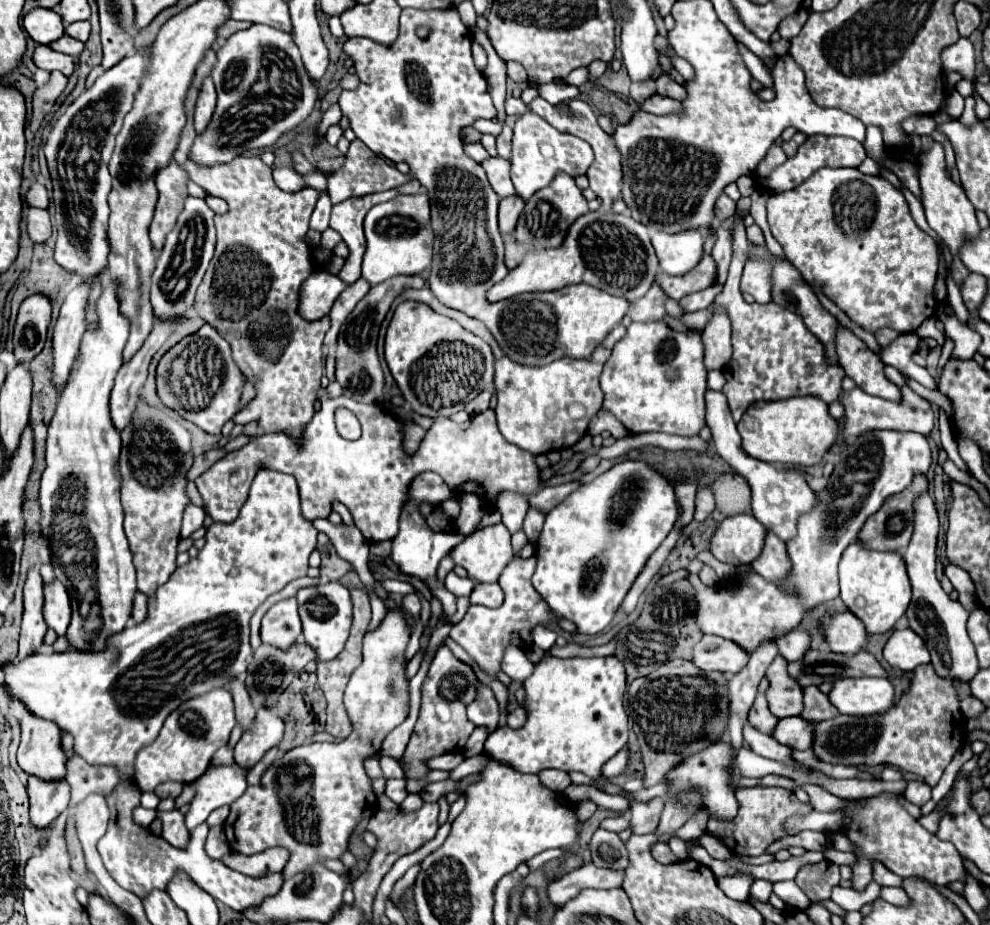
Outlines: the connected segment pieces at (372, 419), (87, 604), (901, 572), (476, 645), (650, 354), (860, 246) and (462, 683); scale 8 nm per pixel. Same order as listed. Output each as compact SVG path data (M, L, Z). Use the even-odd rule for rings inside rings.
M323 387L319 389L317 399L321 401L321 411L317 411L313 421L307 425L303 445L287 439L287 435L259 435L239 451L227 453L195 479L203 499L203 509L215 523L233 523L237 519L243 503L247 501L251 481L259 469L291 473L297 479L301 515L307 521L325 519L331 513L331 501L341 501L349 509L355 527L359 527L369 543L391 541L399 533L399 515L407 503L411 481L425 471L443 475L445 483L451 485L457 495L475 491L475 495L489 503L497 491L509 489L527 493L529 505L543 513L551 511L551 507L559 505L567 493L579 487L575 481L557 487L543 487L539 483L535 457L503 439L495 423L495 411L491 409L471 417L467 423L453 423L447 417L437 417L419 451L415 455L407 455L401 447L403 431L399 419L381 405L365 405L345 395L331 399ZM337 407L347 407L359 419L363 427L359 441L345 441L337 433L333 421Z
M107 283L103 295L97 303L99 327L95 331L87 331L83 335L79 347L79 361L71 369L71 379L59 395L57 411L49 425L47 437L47 469L41 479L41 529L51 547L51 565L55 569L55 577L67 587L71 595L73 617L69 629L65 633L69 645L77 651L103 651L107 639L115 633L121 633L131 617L133 599L135 599L135 567L133 555L129 551L129 543L123 531L123 507L119 501L119 451L121 439L119 431L113 427L109 417L109 393L113 387L113 379L121 367L121 353L129 335L129 321L117 309L117 285Z
M859 539L851 547L847 547L843 559L839 561L839 587L843 603L859 621L863 621L869 635L891 631L897 619L907 611L911 601L911 585L901 555L893 551L867 551L865 547L861 547Z
M535 557L531 559L523 559L523 561L515 561L509 563L499 581L501 581L501 589L505 591L505 603L497 609L489 609L489 607L481 607L481 605L471 605L469 611L465 613L463 621L457 623L451 629L451 639L457 641L477 663L483 671L487 671L489 675L495 675L501 669L501 657L505 647L513 641L517 643L521 649L531 647L531 633L535 625L543 625L549 619L555 621L557 617L551 615L547 611L547 603L543 603L543 599L539 599L539 593L531 587L531 575L535 571Z
M631 323L627 335L615 343L611 357L607 359L601 373L601 389L605 393L603 407L609 409L629 433L665 431L673 435L693 437L705 425L705 391L707 391L707 369L703 365L703 341L701 331L685 329L681 333L667 327L667 323Z
M819 169L807 181L803 181L799 187L791 189L791 191L783 191L779 195L771 195L769 201L767 201L767 219L769 219L769 227L771 227L773 237L781 243L781 247L785 251L785 257L795 265L795 269L801 273L801 277L809 285L819 285L823 289L823 293L843 313L847 313L847 317L851 317L857 325L861 325L869 333L875 333L879 327L889 327L889 329L895 329L897 333L913 333L925 319L929 319L929 317L935 315L937 301L933 297L933 283L935 283L937 267L939 267L937 243L935 243L933 237L929 237L925 231L921 231L915 225L903 193L897 191L887 179L863 175L859 169Z
M441 645L431 669L421 685L421 709L419 709L419 719L415 723L411 741L405 749L405 757L403 763L407 765L405 777L415 779L415 777L423 777L429 769L425 767L425 761L429 757L437 757L443 753L451 753L453 749L461 749L465 745L465 741L469 739L469 735L473 733L475 725L467 719L467 703L471 703L471 699L475 699L475 687L477 687L477 677L473 673L473 669L465 663L461 663L459 659L453 657L453 653Z

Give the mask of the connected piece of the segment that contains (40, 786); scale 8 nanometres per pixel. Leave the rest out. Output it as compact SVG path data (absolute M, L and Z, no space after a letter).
M29 777L27 793L29 793L29 821L33 827L45 829L67 807L71 787L69 783L63 783L63 787L47 787L47 783L39 783L39 779Z

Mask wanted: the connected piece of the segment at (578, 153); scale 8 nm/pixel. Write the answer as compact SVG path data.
M527 111L517 119L515 135L513 135L511 179L513 179L517 195L523 201L527 201L541 187L547 187L551 183L551 177L555 177L557 171L565 171L571 177L577 177L577 175L585 175L591 163L593 163L591 147L589 143L583 143L579 137L557 131L533 111Z

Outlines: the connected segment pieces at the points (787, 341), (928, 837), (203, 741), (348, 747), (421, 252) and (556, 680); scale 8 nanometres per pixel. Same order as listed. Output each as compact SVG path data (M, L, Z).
M735 213L737 221L733 225L733 259L729 267L729 277L723 291L717 295L715 303L723 305L733 323L733 357L723 367L723 375L727 383L723 385L723 393L729 401L731 415L735 423L739 423L745 409L759 399L787 399L787 397L803 397L813 395L825 403L837 401L843 379L843 367L827 365L823 359L823 345L811 331L805 327L803 319L797 313L783 309L777 303L745 303L739 291L739 279L743 273L743 265L749 257L749 241L745 235L743 217L747 213Z
M879 793L869 799L857 799L841 809L845 811L843 825L839 833L843 833L853 843L853 853L857 861L851 865L853 869L853 889L861 891L873 879L873 863L881 861L889 871L899 877L925 877L935 885L945 887L953 881L965 881L965 867L959 851L951 847L951 843L943 843L933 833L923 829L917 819L913 819L905 807L901 805L901 795L897 793Z
M211 689L195 699L187 699L165 719L157 739L139 749L135 759L135 781L141 791L153 791L159 783L193 783L211 765L213 753L229 741L235 727L233 697L227 689Z
M387 613L385 621L373 633L363 639L363 663L353 671L349 685L345 689L345 709L353 723L353 731L341 743L309 743L287 751L281 759L273 761L269 769L261 775L259 785L247 787L247 791L231 803L231 813L223 825L225 837L233 851L243 855L255 855L269 847L287 847L291 859L283 871L289 879L299 871L307 869L311 863L321 859L339 859L347 851L349 835L363 815L373 815L377 811L377 797L371 791L371 779L363 769L363 761L379 753L383 739L393 731L409 713L409 683L405 679L405 647L409 643L407 623L399 613Z
M397 195L387 203L375 205L365 217L367 251L363 257L363 277L375 285L395 275L417 275L431 265L431 219L427 195Z
M545 657L535 665L531 677L523 681L525 703L523 709L527 713L527 721L521 729L501 727L491 733L485 741L485 749L499 763L509 765L517 773L539 775L545 769L561 769L561 771L581 771L593 779L601 777L603 763L615 757L627 743L627 713L623 707L623 695L627 689L625 683L625 667L617 657L591 657L591 659L559 659Z

